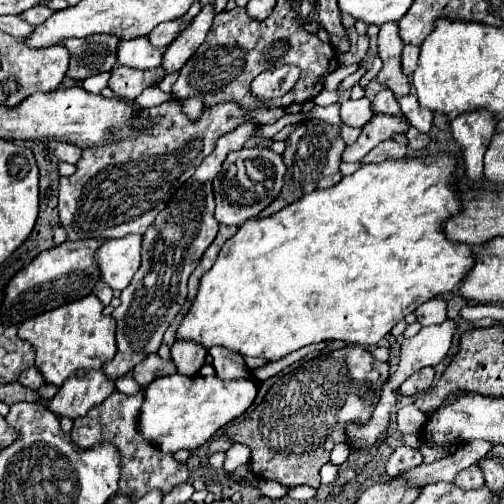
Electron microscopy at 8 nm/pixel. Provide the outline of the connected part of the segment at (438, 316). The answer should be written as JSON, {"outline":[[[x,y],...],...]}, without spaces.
{"outline":[[[436,297],[436,299],[430,299],[430,301],[422,303],[416,309],[416,317],[424,327],[434,325],[434,323],[442,323],[446,319],[446,301]]]}

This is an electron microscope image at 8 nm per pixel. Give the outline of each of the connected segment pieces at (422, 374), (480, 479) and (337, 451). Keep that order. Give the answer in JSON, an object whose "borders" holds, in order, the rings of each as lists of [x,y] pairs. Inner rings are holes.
{"borders":[[[[424,367],[424,369],[412,373],[400,385],[400,391],[402,391],[402,395],[420,395],[420,393],[424,393],[424,391],[428,391],[432,387],[432,381],[434,381],[434,369]]],[[[476,463],[476,465],[470,465],[470,467],[464,469],[464,471],[460,471],[454,483],[456,483],[460,489],[482,489],[482,487],[486,485],[484,473],[482,473],[482,469],[480,469],[478,463]]],[[[340,443],[340,445],[336,445],[336,447],[332,449],[330,461],[334,459],[334,461],[332,461],[334,465],[342,465],[342,463],[348,459],[348,455],[350,455],[350,447],[344,445],[344,443]]]]}

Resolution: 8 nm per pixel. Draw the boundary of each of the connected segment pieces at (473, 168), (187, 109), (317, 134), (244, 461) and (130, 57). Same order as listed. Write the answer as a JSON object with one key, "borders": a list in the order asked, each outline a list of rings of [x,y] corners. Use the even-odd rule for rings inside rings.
{"borders":[[[[464,113],[450,123],[452,137],[462,149],[464,169],[470,181],[482,181],[484,177],[482,159],[494,135],[494,125],[496,121],[492,121],[488,113]]],[[[191,97],[182,102],[182,112],[191,120],[196,120],[202,114],[204,104],[200,97]]],[[[310,119],[310,121],[302,123],[302,125],[298,125],[298,129],[286,139],[286,151],[282,153],[284,163],[288,167],[288,173],[284,177],[284,189],[282,189],[280,197],[276,201],[272,201],[268,211],[260,213],[260,217],[272,215],[272,213],[280,211],[282,207],[290,205],[292,201],[300,199],[302,195],[312,193],[322,177],[338,173],[344,149],[346,149],[346,145],[340,139],[340,129],[336,125],[326,125],[320,119]]],[[[234,443],[228,451],[226,451],[226,461],[224,461],[224,471],[230,473],[240,465],[248,465],[250,463],[250,449],[242,443]]],[[[136,37],[132,41],[120,41],[116,63],[128,65],[132,69],[154,69],[162,61],[162,51],[150,45],[146,37]]]]}

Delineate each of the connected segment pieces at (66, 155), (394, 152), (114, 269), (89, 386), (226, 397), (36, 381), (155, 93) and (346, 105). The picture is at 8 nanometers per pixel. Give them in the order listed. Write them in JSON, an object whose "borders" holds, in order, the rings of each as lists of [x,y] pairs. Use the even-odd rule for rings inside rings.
{"borders":[[[[52,141],[48,143],[50,151],[60,159],[60,161],[66,161],[66,163],[78,163],[80,155],[82,155],[82,149],[76,147],[76,145],[68,145],[68,143],[58,143],[58,141]]],[[[388,139],[388,141],[378,143],[362,161],[364,163],[380,163],[386,159],[404,159],[404,157],[406,157],[406,147]]],[[[124,235],[120,239],[108,239],[94,255],[102,281],[114,291],[122,291],[130,285],[134,273],[140,267],[140,235]]],[[[100,369],[96,373],[88,373],[88,377],[72,377],[72,381],[66,381],[60,391],[48,401],[48,409],[60,419],[76,419],[100,405],[112,391],[112,381],[108,381]]],[[[180,373],[172,377],[162,377],[152,381],[146,387],[144,403],[138,415],[138,433],[142,439],[152,443],[162,453],[176,453],[180,449],[194,451],[200,445],[208,443],[214,433],[240,417],[256,397],[254,381],[224,381],[218,377],[180,377]]],[[[30,367],[30,369],[26,369],[20,377],[18,377],[18,383],[22,385],[22,387],[28,387],[28,389],[38,389],[38,387],[42,387],[44,385],[44,379],[40,377],[40,373],[38,373],[38,369],[34,369],[34,367]]],[[[156,86],[146,88],[134,102],[140,105],[141,108],[150,108],[170,99],[172,99],[172,95],[164,93]]],[[[368,97],[348,99],[342,103],[340,115],[342,115],[344,123],[348,123],[352,127],[364,127],[372,117],[372,103]]]]}

